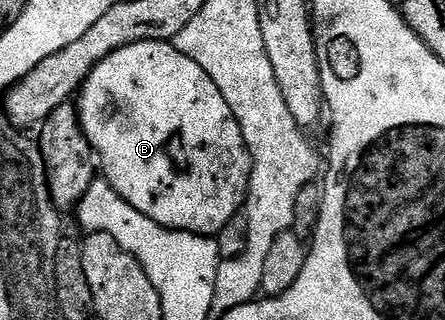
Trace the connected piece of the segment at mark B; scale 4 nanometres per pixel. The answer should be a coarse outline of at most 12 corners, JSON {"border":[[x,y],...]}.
{"border":[[172,42],[79,88],[105,182],[216,237],[253,158],[219,85]]}

